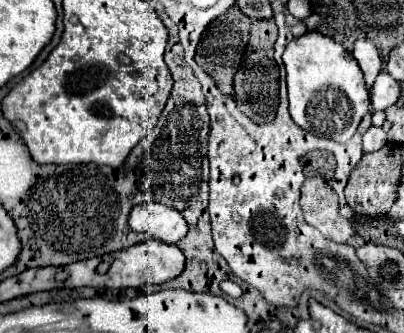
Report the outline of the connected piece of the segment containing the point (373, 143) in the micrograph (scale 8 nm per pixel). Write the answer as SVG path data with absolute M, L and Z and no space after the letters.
M370 126L364 134L364 152L376 152L380 150L384 144L388 142L386 138L386 132L382 128L376 128L376 126Z

